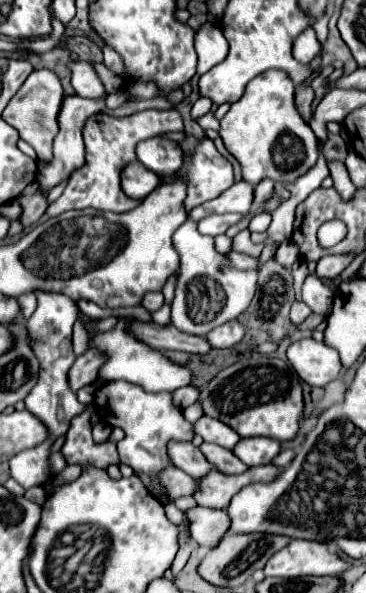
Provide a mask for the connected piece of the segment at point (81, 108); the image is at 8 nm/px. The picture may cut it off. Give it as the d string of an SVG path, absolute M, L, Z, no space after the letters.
M64 97L62 111L60 111L60 133L54 139L54 157L52 161L38 173L38 183L44 191L54 189L58 183L68 181L70 175L84 165L84 139L82 139L82 127L88 117L96 113L104 113L106 105L100 99L82 99L82 97Z

